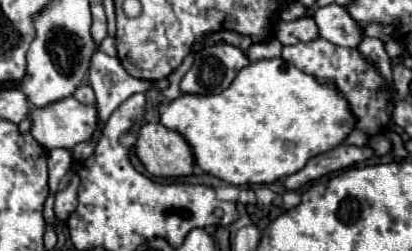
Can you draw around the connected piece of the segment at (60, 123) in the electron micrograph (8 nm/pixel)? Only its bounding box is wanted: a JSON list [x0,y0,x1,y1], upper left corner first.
[30,97,98,151]

